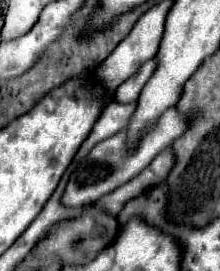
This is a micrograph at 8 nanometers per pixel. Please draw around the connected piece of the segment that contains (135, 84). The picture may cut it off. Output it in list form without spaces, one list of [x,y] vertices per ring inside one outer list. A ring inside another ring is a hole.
[[[155,59],[147,61],[145,65],[141,65],[141,69],[133,77],[129,77],[129,81],[125,81],[125,83],[121,83],[117,87],[115,101],[119,101],[119,103],[135,103],[139,93],[141,93],[141,89],[143,89],[143,85],[145,85],[145,81],[151,77],[155,65],[157,65]]]

